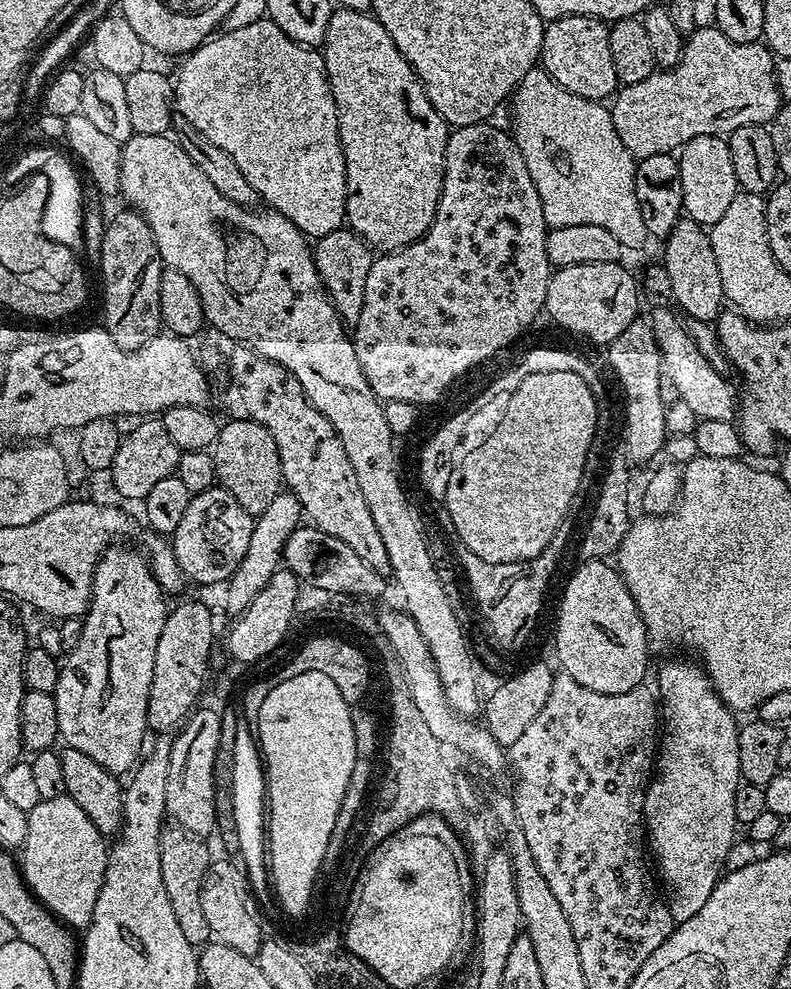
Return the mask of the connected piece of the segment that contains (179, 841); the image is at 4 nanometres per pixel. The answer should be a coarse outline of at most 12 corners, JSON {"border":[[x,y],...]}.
{"border":[[160,833],[162,886],[193,946],[213,939],[202,878],[213,853],[199,836]]}

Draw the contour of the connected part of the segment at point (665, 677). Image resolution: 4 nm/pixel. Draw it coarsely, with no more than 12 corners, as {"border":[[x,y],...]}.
{"border":[[666,665],[644,823],[673,921],[738,836],[738,721]]}

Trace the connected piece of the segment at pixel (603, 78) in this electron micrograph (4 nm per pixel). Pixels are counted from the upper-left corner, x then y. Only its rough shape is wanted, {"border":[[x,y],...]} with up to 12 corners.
{"border":[[563,16],[539,63],[567,92],[607,101],[618,88],[609,25]]}

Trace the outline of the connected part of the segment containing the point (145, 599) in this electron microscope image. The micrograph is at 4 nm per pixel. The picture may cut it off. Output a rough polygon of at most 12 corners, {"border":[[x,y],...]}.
{"border":[[105,548],[54,695],[60,740],[120,778],[150,732],[170,604]]}

